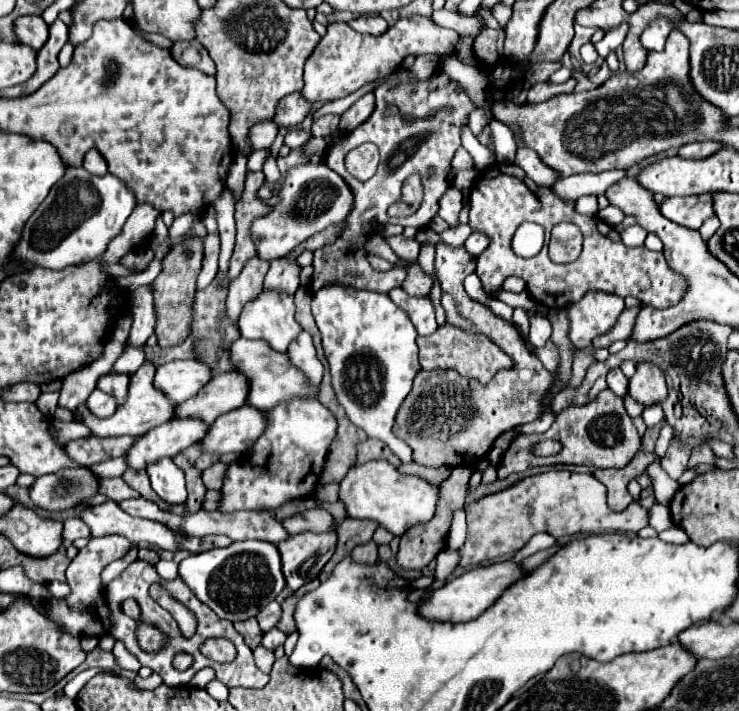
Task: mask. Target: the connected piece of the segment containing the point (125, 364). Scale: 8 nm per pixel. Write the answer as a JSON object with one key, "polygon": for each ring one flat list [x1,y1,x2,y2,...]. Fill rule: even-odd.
{"polygon":[[126,347,124,353,122,353,122,357,118,357,118,361,114,363,112,369,130,375,130,373,136,371,142,363,144,363,144,351,142,351,142,349,130,349,130,347]]}

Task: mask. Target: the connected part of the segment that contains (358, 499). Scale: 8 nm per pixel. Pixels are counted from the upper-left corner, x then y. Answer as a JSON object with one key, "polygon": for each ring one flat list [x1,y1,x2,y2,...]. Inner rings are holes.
{"polygon":[[378,459,366,465,354,465,340,481,338,499,346,505,346,515,352,519,372,519,402,537,406,529,428,521,436,509,438,485,430,485,420,477,402,475,392,463]]}

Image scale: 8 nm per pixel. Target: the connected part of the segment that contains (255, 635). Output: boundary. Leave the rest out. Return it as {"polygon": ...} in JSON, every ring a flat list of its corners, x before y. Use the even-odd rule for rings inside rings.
{"polygon":[[250,617,250,619,246,619,246,621,236,621,234,627,236,627,236,631,244,637,246,645,248,645,250,649,256,649,256,647,260,645,260,641,262,641,262,631,260,631,258,621,256,621,254,617]]}

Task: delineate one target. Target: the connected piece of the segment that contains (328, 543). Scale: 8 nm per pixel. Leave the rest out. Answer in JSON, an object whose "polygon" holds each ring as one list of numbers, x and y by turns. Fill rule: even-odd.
{"polygon":[[298,533,278,543,278,551,282,555,282,573,286,579,286,587,296,591,306,585,310,579,316,579,322,567,330,561,336,549,336,533]]}

